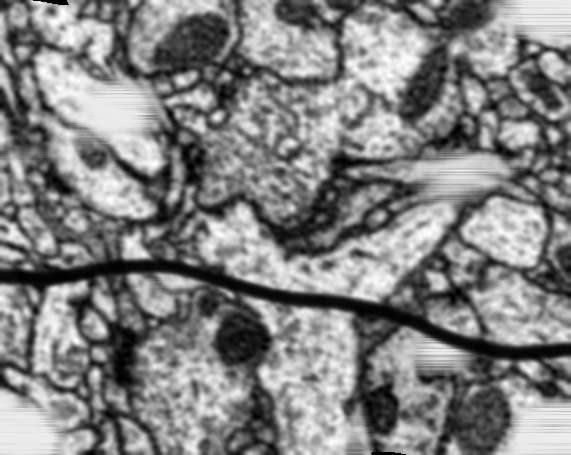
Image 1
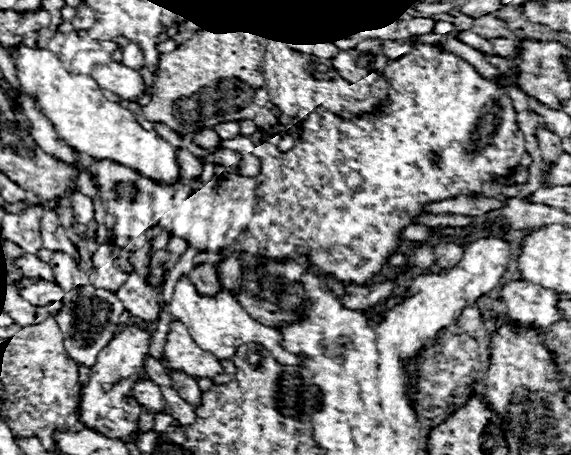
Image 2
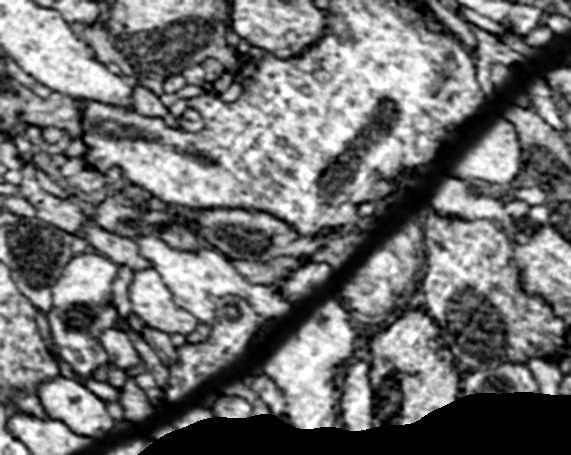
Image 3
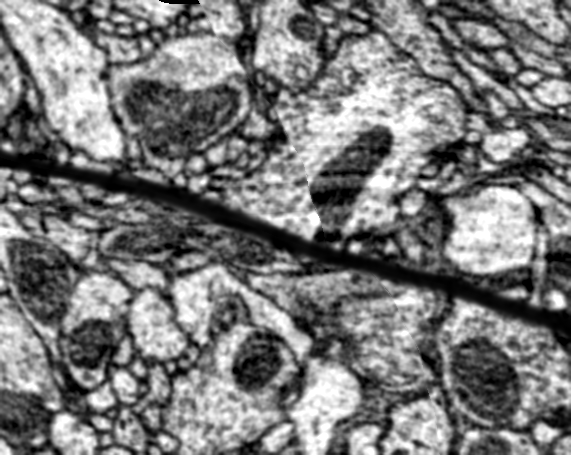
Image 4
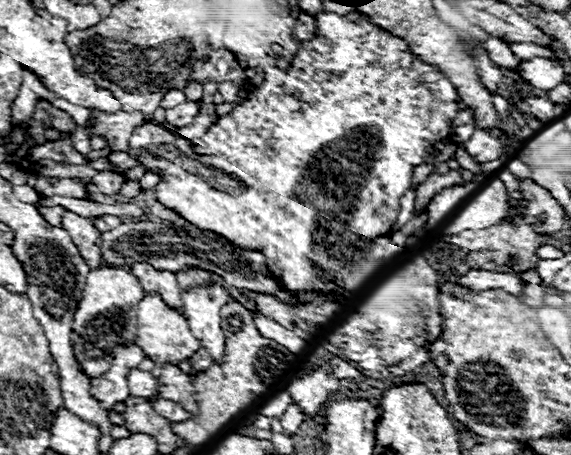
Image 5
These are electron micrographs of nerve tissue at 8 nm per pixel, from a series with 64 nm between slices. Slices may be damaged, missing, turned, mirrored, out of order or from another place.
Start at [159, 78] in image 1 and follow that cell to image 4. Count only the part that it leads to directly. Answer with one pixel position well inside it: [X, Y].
[195, 166]

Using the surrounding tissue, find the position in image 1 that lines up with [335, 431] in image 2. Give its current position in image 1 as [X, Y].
[284, 374]

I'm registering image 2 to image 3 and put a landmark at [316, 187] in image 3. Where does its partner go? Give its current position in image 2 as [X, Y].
[359, 241]

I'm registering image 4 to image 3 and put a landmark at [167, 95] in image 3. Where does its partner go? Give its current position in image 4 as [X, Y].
[183, 174]

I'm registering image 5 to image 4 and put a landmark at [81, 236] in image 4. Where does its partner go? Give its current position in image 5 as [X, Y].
[92, 228]

